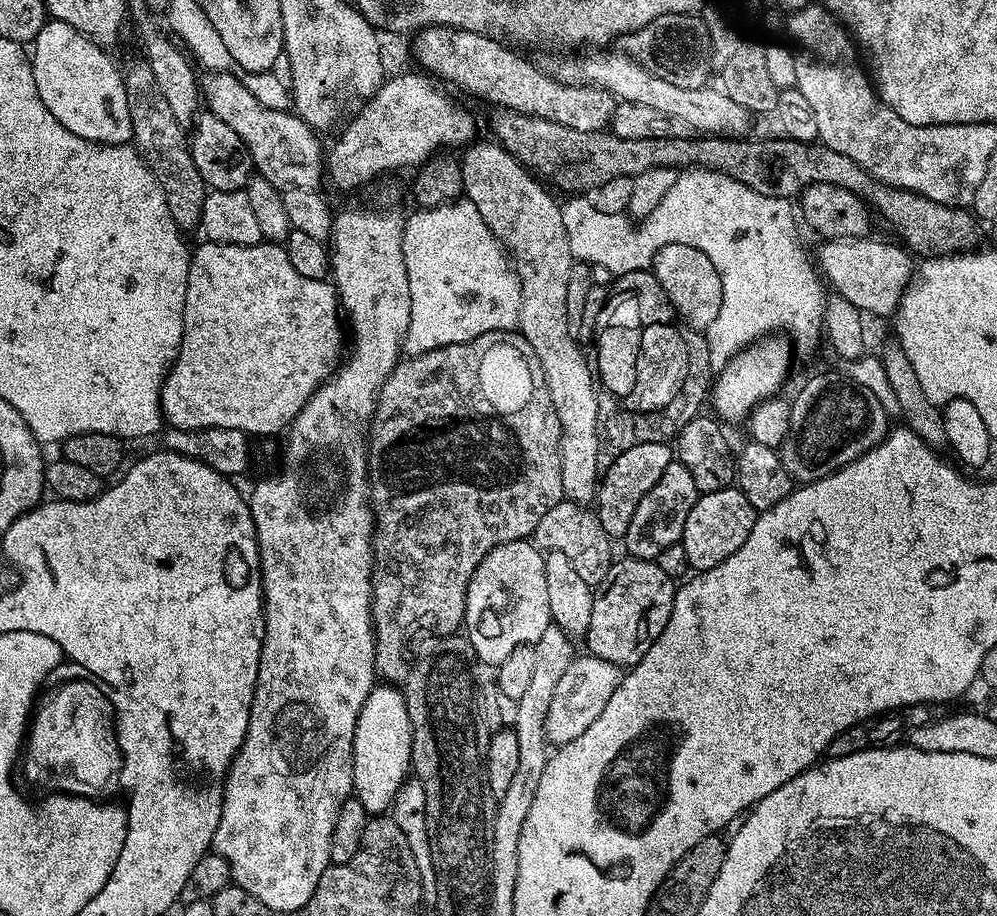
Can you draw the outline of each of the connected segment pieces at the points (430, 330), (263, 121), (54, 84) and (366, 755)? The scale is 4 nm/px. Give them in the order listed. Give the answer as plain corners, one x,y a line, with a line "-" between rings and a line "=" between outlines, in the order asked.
466,198
440,204
437,208
420,208
404,221
402,254
410,282
410,322
404,335
403,351
420,356
442,346
470,342
487,332
508,334
520,323
520,280
504,245
=
213,71
208,81
203,81
202,96
206,101
207,111
212,112
218,118
222,118
222,122
226,122
226,126
230,126
230,130
234,130
234,134
238,134
238,138
242,138
242,142
246,146
246,150
252,159
252,167
262,178
266,178
266,182
270,182
281,190
285,188
293,188
294,186
306,186
307,188
316,188
319,180
322,180
322,173
325,171
325,149
320,149
320,144
316,141
317,133
309,127
295,111
287,110
283,107
270,108
263,99
260,100
239,80
239,75
232,76
231,71
218,72
=
49,19
40,27
40,33
30,44
34,86
38,86
38,98
42,98
42,106
46,106
46,110
50,110
50,114
54,114
54,118
58,118
58,122
70,130
70,134
78,134
78,138
92,140
95,144
126,144
132,138
132,123
124,77
108,55
100,45
74,30
74,26
54,19
=
396,686
373,687
366,702
362,702
362,710
358,710
358,720
354,726
354,742
352,743
352,790
354,798
358,802
362,802
362,806
370,814
387,813
393,807
395,796
409,775
411,763
412,727
410,726
410,714
406,710
403,691

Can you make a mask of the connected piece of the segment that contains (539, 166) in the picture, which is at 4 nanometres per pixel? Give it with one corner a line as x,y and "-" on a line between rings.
508,108
493,113
492,132
498,143
523,168
527,168
553,189
561,188
568,192
564,194
588,194
604,182
609,182
610,178
622,175
634,177
655,168
709,168
715,172
724,172
730,178
750,186
750,190
758,190
758,194
783,200
799,197
812,184
842,186
842,190
850,190
875,211
877,208
900,234
899,239
913,253
921,252
921,257
924,258
963,254
979,245
976,243
980,240
981,225
971,211
951,208
904,188
884,184
862,170
862,166
858,166
854,158
846,158
846,154
838,154
838,150
830,150
819,142
803,144
787,138
752,140
753,138
725,138
711,134
704,134
699,138
668,136
664,140
634,138
630,134
615,136
612,130
570,130
570,126
558,126
558,122
546,122
546,118
534,118
521,112
512,112

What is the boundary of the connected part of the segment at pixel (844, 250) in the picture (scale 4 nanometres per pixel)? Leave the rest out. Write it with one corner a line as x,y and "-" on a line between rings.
825,239
821,243
824,245
820,248
818,268
830,288
832,283
831,291
835,295
846,298
846,302
850,302
865,313
873,312
876,316
891,317
899,308
900,299
908,291
908,285
914,279
911,260
913,257
899,243
887,244
884,240
872,239

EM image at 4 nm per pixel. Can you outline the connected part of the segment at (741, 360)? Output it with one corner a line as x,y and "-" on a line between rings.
769,334
732,357
717,375
720,377
717,380
715,377
714,380
712,395
714,394
717,412
715,415
721,421
729,420
732,424
738,423
739,420
740,423
747,421
756,404
761,404
781,391
780,387
792,368
792,356
794,357
793,345
783,335

